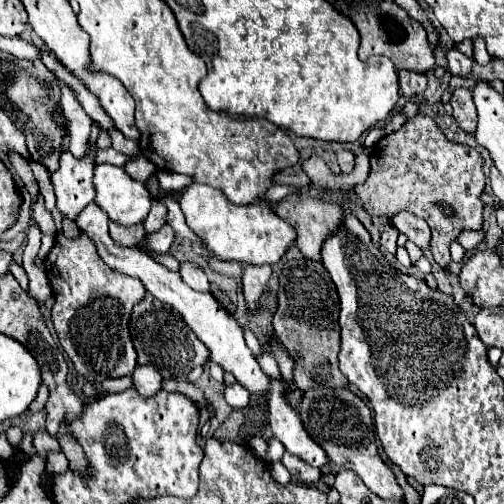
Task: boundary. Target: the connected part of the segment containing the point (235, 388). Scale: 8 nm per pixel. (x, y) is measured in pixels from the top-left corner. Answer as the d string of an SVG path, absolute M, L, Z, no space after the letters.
M233 383L225 387L225 401L231 407L243 407L249 403L249 391L245 391L245 387L241 383Z

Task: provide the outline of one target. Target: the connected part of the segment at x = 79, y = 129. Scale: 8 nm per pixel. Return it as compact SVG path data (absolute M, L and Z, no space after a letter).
M61 85L61 109L65 119L69 119L69 147L67 151L75 157L87 157L89 133L93 121L87 117L83 107L77 103L73 91L67 85Z

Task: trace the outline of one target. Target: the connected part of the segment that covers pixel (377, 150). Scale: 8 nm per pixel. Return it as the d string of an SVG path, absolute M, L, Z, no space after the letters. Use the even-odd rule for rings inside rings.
M419 113L399 131L389 133L371 147L369 179L357 185L355 193L369 215L391 217L409 211L423 217L433 233L431 255L441 267L447 267L451 263L449 243L465 229L481 229L483 187L483 159L477 149L447 141L437 123ZM445 207L449 207L453 215L445 215Z

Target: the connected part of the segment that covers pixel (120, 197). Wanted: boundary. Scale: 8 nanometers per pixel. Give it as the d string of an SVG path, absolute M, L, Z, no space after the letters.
M103 163L103 165L97 165L95 167L95 173L93 173L93 185L95 185L95 203L109 215L109 219L113 223L119 223L119 225L135 225L135 223L143 223L147 213L149 213L149 207L151 207L151 195L147 191L147 187L141 183L141 181L135 181L131 179L123 167L117 167L117 165L111 165L111 163Z

